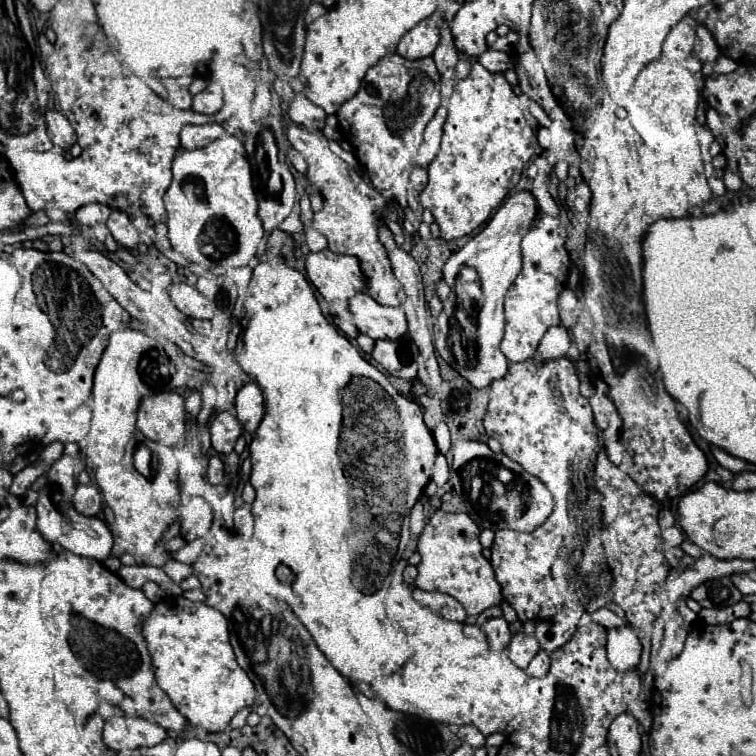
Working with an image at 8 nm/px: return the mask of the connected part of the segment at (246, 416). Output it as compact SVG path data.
M245 383L237 391L237 417L247 431L257 431L265 417L265 397L257 383Z

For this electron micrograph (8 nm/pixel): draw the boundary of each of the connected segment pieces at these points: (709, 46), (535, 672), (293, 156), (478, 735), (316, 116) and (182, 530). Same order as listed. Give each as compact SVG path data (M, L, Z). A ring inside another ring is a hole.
M697 25L697 43L695 43L695 53L705 61L705 63L715 63L719 51L717 51L717 45L711 37L711 33L703 27L703 25Z
M539 649L539 653L531 659L531 663L527 665L527 675L533 675L533 677L543 677L549 669L549 653L545 649Z
M289 149L289 153L287 153L287 161L291 163L291 167L297 171L297 173L301 173L301 175L307 175L307 161L297 153L297 151L293 151L293 149Z
M461 725L459 727L459 737L463 741L467 741L471 747L479 747L479 745L485 743L485 735L477 727L473 727L473 725Z
M295 93L295 97L289 101L287 115L293 123L303 125L307 129L323 129L327 117L327 113L315 103L311 103L303 93Z
M191 497L185 507L181 507L181 513L177 517L179 525L179 537L183 541L193 541L197 537L207 535L211 527L211 507L201 497Z

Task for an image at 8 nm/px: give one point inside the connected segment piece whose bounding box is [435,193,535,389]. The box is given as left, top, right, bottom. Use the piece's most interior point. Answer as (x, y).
(494, 251)

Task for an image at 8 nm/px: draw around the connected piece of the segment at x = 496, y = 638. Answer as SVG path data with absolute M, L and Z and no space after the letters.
M503 617L487 619L487 621L481 625L481 629L487 633L491 647L495 647L495 649L507 647L507 643L509 643L509 639L511 639L511 631L509 631L509 623L507 623Z

